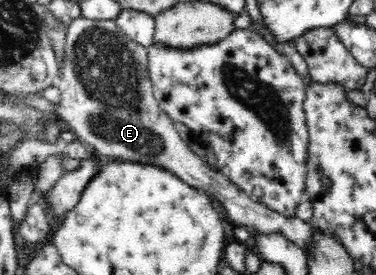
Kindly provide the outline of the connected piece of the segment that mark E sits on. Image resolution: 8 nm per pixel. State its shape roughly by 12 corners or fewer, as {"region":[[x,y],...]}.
{"region":[[67,26],[54,115],[95,156],[172,172],[229,223],[308,254],[316,230],[252,200],[181,140],[149,49]]}

